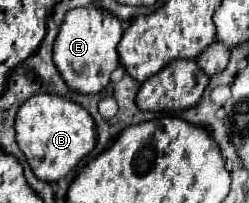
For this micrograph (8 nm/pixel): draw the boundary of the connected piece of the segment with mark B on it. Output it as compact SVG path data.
M38 93L30 97L16 115L16 139L34 175L52 183L66 177L94 149L94 119L82 105L70 99L52 93Z

